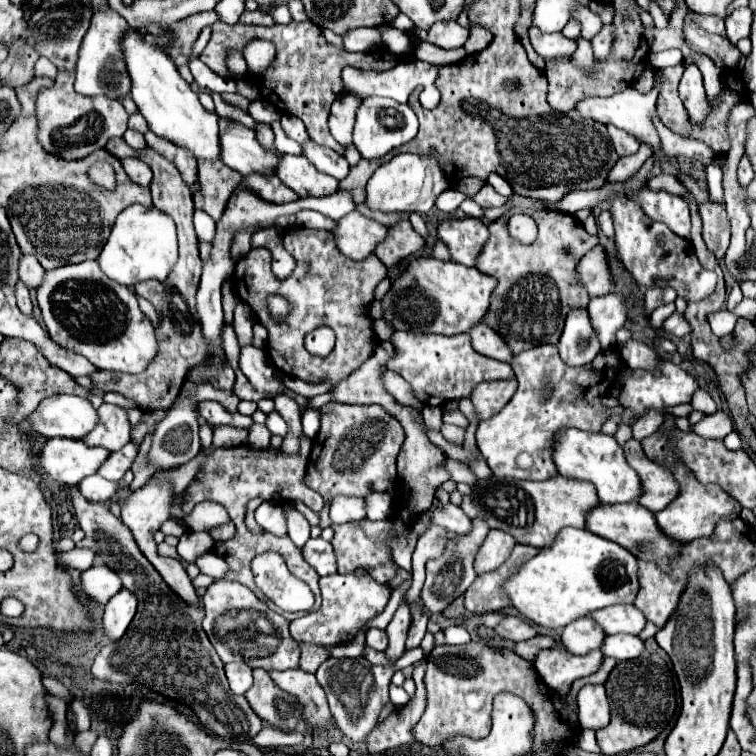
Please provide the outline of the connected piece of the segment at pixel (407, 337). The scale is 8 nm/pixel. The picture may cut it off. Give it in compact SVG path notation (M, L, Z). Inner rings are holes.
M394 332L390 338L394 346L394 356L386 362L388 370L398 372L414 390L416 398L428 406L442 406L454 398L468 398L472 388L484 380L514 380L510 364L498 362L478 354L470 346L470 336L438 336L438 334L410 334Z

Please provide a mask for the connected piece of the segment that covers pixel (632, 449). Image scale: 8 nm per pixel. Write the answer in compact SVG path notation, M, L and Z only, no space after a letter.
M628 440L622 450L626 462L638 472L642 482L642 498L638 498L638 504L648 508L650 512L660 512L662 508L666 508L678 494L678 484L672 474L648 460L638 440Z

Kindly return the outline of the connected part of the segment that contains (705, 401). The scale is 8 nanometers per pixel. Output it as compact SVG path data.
M698 388L698 390L694 392L692 408L700 410L700 412L704 412L704 414L712 414L712 412L716 412L716 404L714 404L714 400L710 398L710 394L708 394L704 388Z

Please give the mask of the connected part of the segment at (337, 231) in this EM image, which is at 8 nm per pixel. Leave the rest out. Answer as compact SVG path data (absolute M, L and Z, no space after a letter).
M352 210L350 214L346 214L336 222L336 228L332 230L332 234L342 254L346 254L352 260L364 260L368 254L374 252L376 244L382 242L382 238L386 236L386 230L388 230L386 226Z

